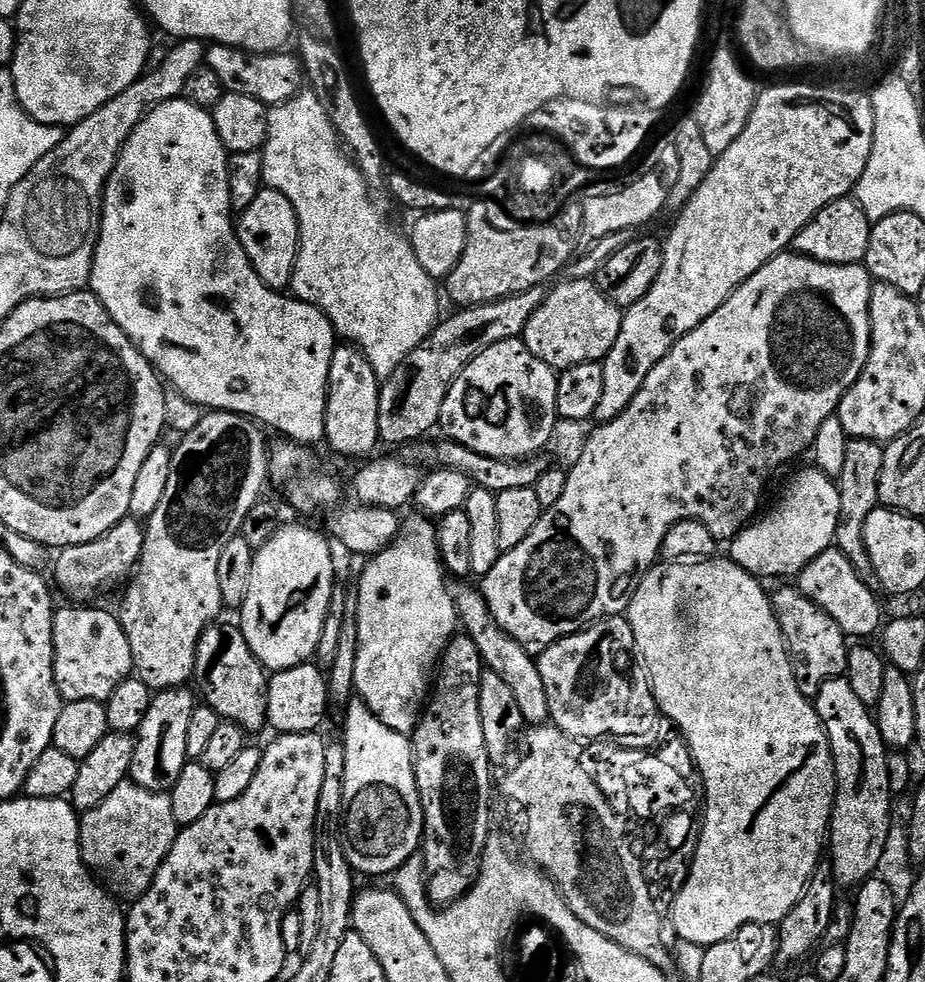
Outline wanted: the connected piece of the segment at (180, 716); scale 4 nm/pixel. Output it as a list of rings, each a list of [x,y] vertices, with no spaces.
[[[188,686],[165,688],[153,695],[150,710],[146,710],[146,718],[134,736],[136,749],[130,773],[133,784],[146,790],[171,793],[174,782],[178,782],[182,770],[190,763],[186,754],[186,729],[190,727],[190,718],[198,706],[197,693],[190,689]]]

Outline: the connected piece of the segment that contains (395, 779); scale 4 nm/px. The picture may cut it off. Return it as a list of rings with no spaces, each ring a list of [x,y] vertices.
[[[352,698],[346,705],[348,713],[344,716],[344,736],[342,735],[342,743],[346,750],[346,774],[344,775],[344,815],[342,817],[342,836],[346,841],[344,853],[350,862],[350,866],[357,873],[365,872],[368,876],[384,876],[393,874],[409,857],[415,855],[422,846],[424,839],[424,811],[422,810],[422,802],[418,794],[418,786],[416,785],[416,766],[412,754],[412,741],[405,733],[390,730],[390,726],[386,726],[386,722],[382,722],[374,713],[371,712],[359,698]]]

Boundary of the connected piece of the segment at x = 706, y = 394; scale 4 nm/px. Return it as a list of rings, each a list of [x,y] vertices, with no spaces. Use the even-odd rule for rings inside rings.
[[[785,250],[766,262],[766,266],[759,268],[753,276],[746,278],[746,282],[742,282],[738,290],[734,290],[734,294],[730,294],[730,298],[726,298],[726,302],[722,302],[722,306],[718,306],[718,310],[714,310],[710,318],[706,318],[706,322],[690,330],[690,334],[679,337],[666,358],[662,358],[662,362],[658,362],[650,370],[646,382],[642,382],[642,390],[638,390],[630,406],[626,406],[626,410],[622,410],[618,418],[601,423],[596,426],[600,428],[593,430],[576,465],[567,469],[566,491],[562,493],[562,498],[558,498],[554,506],[543,509],[534,530],[530,530],[527,538],[518,542],[514,550],[503,553],[494,570],[483,576],[482,595],[497,626],[506,630],[506,634],[510,634],[510,638],[518,641],[527,652],[545,652],[551,644],[564,636],[579,632],[581,628],[598,620],[627,613],[629,597],[635,592],[640,577],[657,563],[666,530],[670,530],[670,526],[674,526],[679,520],[702,522],[702,526],[706,526],[706,530],[710,530],[710,534],[714,534],[720,542],[731,541],[743,528],[748,527],[761,511],[760,499],[768,488],[768,479],[783,464],[798,459],[803,452],[805,455],[811,449],[814,438],[818,438],[822,422],[836,415],[836,407],[842,402],[850,386],[858,382],[858,374],[862,374],[870,358],[872,345],[870,294],[873,283],[872,275],[863,263],[827,264],[811,260],[795,251]]]

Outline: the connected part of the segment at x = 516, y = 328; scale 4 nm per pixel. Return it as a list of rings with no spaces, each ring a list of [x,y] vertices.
[[[547,287],[531,288],[494,302],[461,307],[453,316],[445,315],[426,338],[426,342],[410,350],[410,354],[406,354],[406,362],[402,362],[402,366],[398,366],[390,378],[382,381],[378,398],[381,441],[385,445],[411,445],[423,441],[427,437],[424,435],[440,423],[442,402],[446,402],[452,381],[458,378],[458,374],[462,374],[462,370],[474,357],[482,354],[482,350],[498,342],[523,337],[530,314],[534,314],[534,310],[548,294]]]

